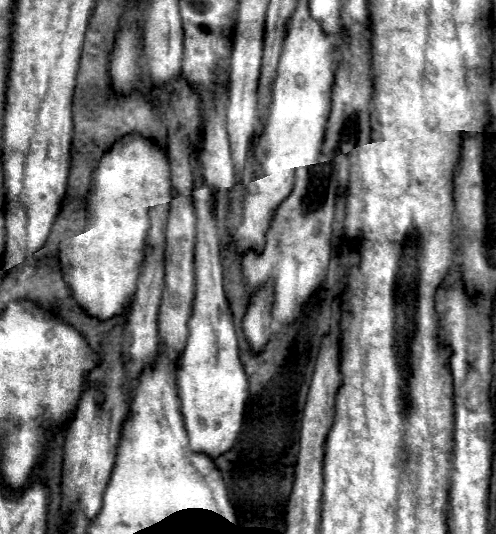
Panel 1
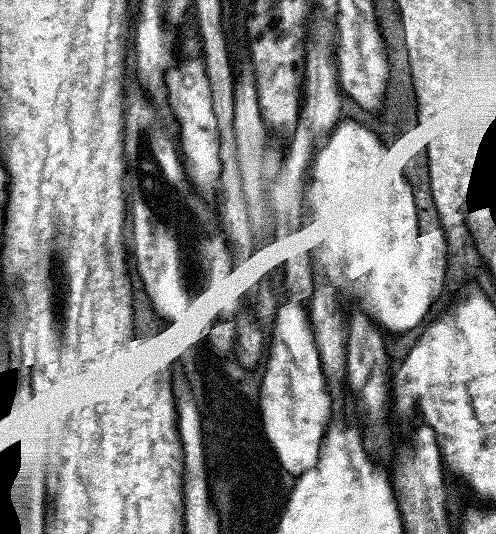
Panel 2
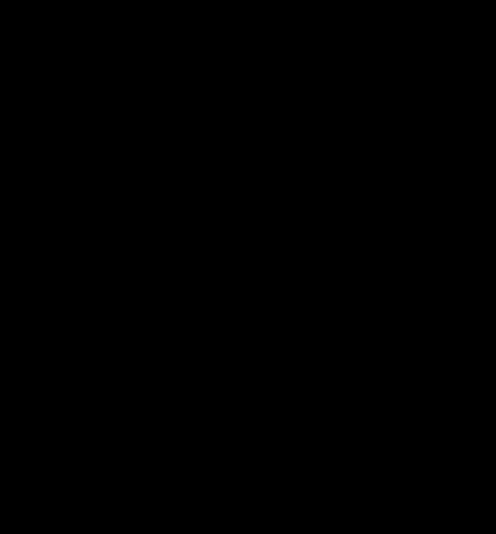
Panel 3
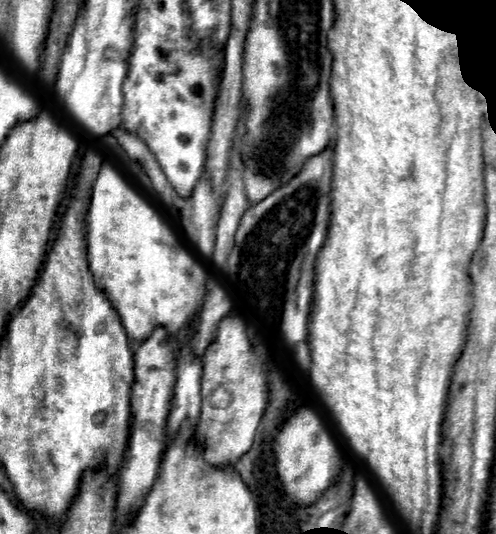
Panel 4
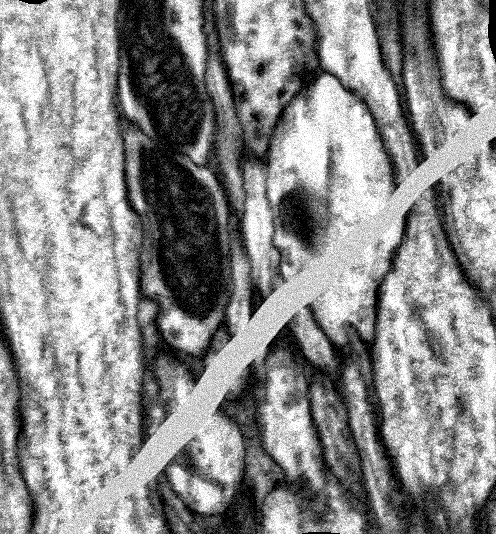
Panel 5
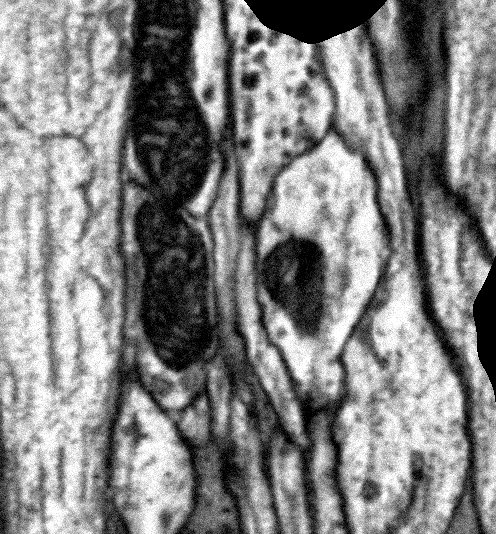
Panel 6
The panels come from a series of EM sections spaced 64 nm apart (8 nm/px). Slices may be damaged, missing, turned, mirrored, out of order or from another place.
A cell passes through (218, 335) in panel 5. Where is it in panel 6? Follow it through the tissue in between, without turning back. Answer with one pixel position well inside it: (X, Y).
(195, 421)

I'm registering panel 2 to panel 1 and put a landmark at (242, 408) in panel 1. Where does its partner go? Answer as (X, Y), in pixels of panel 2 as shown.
(263, 417)

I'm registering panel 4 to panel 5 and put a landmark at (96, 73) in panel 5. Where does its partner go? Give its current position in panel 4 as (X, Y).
(354, 112)

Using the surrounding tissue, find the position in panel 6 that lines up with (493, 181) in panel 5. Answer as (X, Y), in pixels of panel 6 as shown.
(474, 242)

